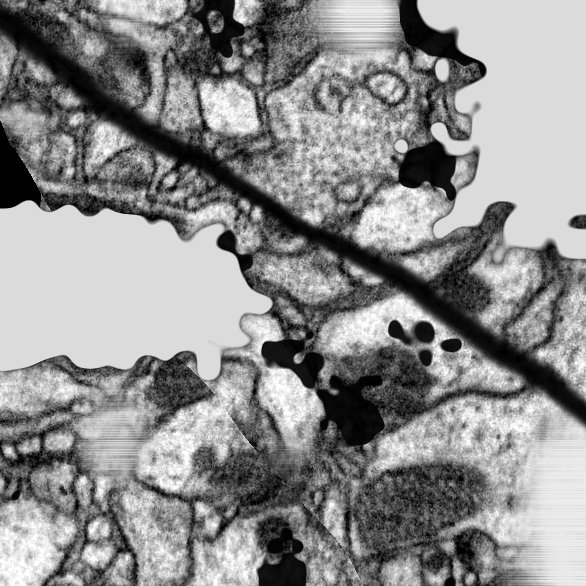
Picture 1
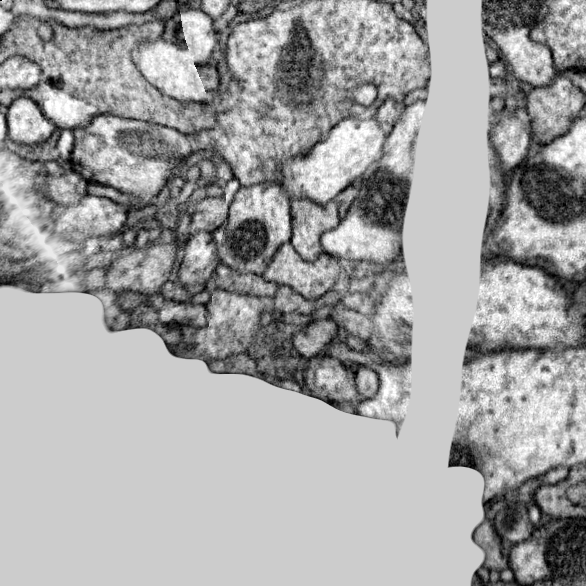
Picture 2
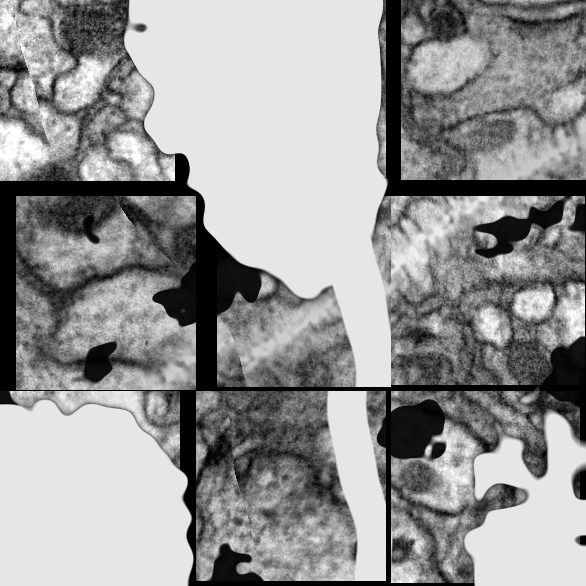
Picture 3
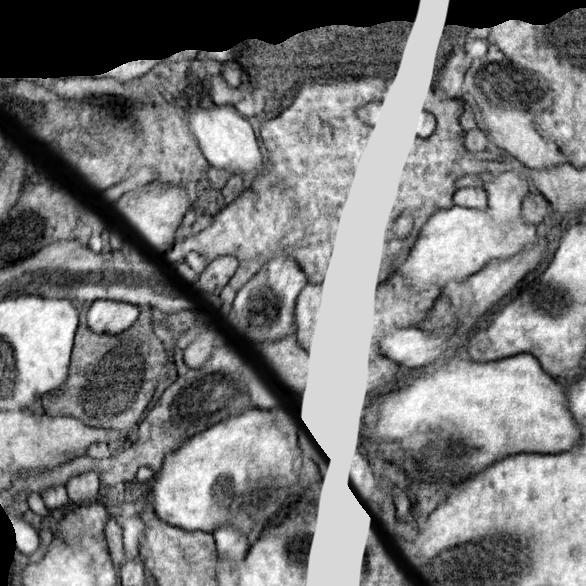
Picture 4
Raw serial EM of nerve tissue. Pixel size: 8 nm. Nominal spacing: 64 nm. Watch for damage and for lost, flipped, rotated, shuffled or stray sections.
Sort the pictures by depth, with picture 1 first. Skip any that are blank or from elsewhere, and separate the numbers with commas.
1, 4, 3, 2

